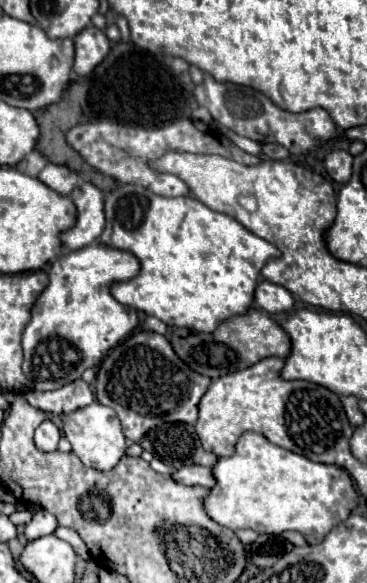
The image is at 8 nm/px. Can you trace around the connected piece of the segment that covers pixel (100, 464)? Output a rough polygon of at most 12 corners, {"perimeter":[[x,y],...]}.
{"perimeter":[[100,402],[64,414],[62,432],[90,468],[126,454],[120,420]]}

